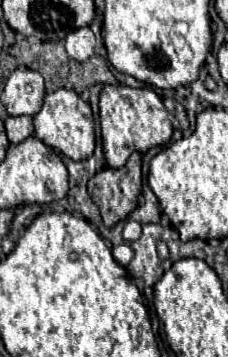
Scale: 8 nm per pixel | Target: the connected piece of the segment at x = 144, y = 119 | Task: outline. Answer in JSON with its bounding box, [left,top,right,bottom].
[99,85,171,169]

